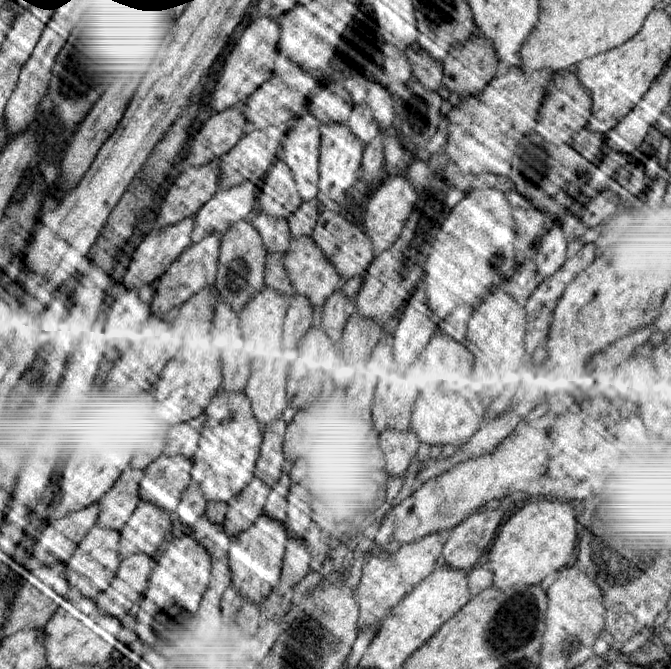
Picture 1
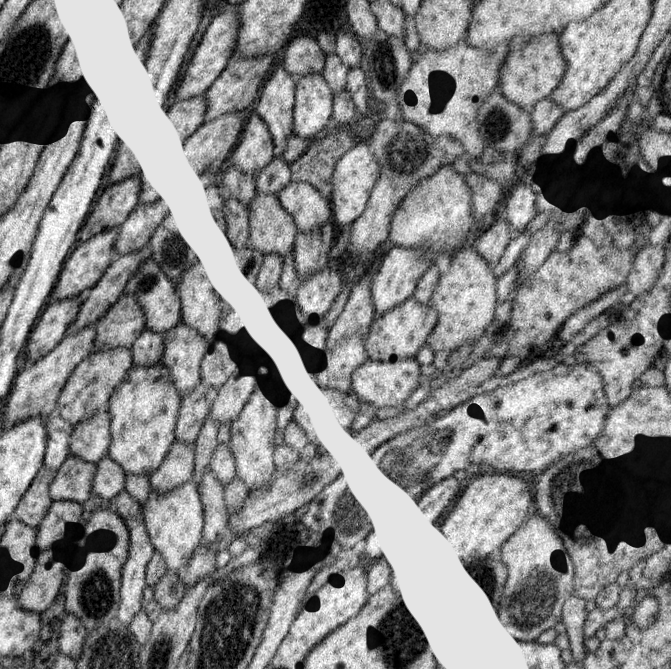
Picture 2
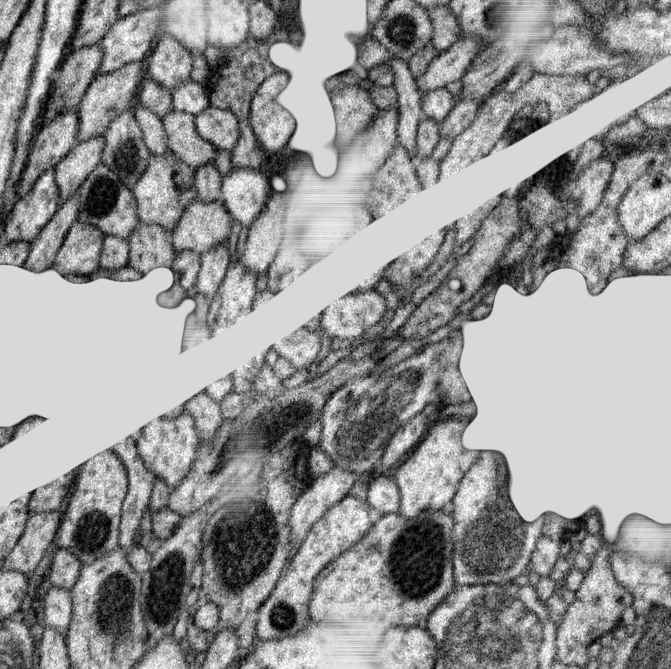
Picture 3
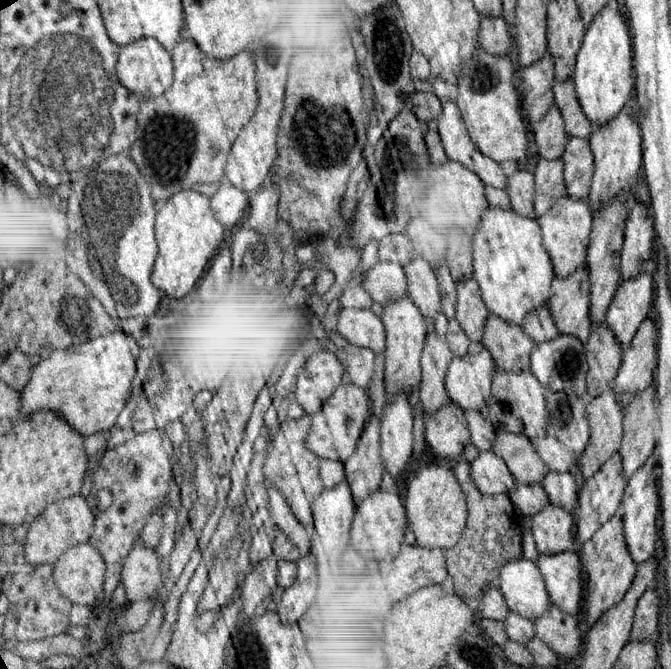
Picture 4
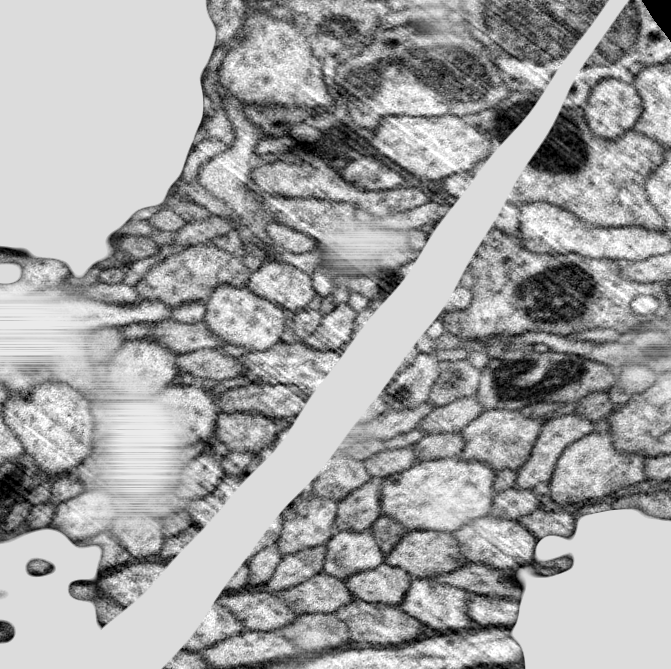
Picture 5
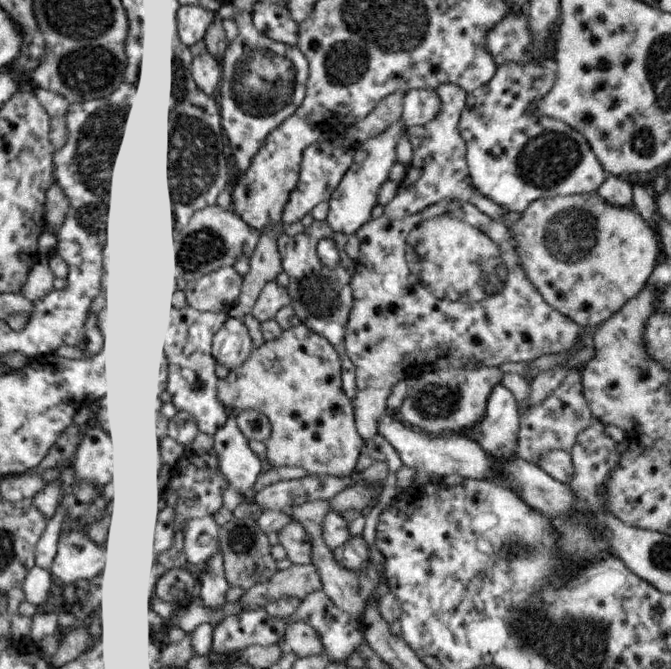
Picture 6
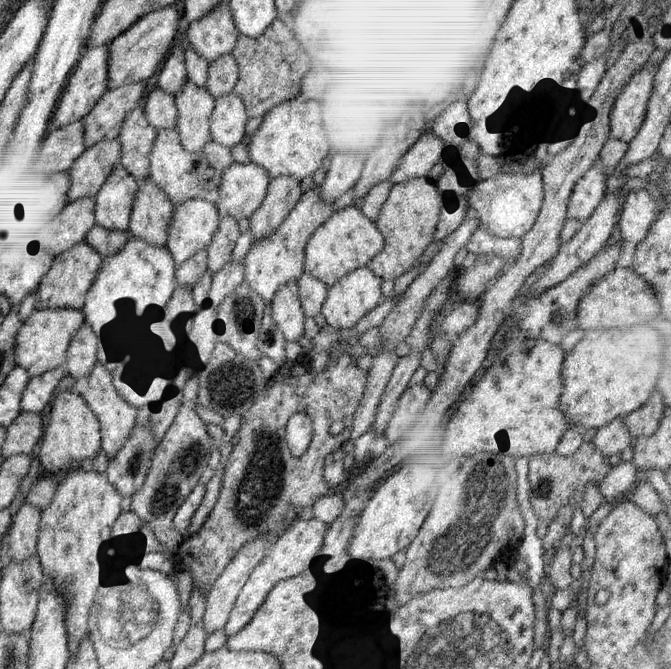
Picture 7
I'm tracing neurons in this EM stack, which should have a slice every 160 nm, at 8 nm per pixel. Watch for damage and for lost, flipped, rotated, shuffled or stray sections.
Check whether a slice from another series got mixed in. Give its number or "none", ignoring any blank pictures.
6

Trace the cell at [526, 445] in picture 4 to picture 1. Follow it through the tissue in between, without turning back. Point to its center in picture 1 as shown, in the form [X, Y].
[311, 273]

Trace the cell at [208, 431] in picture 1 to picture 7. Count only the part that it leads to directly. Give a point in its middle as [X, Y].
[132, 287]

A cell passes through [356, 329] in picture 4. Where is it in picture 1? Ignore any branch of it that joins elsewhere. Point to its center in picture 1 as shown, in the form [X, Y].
[400, 449]

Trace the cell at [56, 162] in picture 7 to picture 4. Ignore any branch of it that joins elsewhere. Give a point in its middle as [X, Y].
[639, 417]

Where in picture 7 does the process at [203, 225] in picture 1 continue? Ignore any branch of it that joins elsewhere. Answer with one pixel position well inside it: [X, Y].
[68, 228]

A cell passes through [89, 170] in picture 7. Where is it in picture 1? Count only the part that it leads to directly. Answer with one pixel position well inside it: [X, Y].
[253, 156]

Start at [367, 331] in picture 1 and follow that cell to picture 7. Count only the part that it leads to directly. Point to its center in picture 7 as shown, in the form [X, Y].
[242, 187]

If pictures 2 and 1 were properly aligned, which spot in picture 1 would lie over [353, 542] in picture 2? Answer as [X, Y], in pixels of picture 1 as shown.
[434, 549]

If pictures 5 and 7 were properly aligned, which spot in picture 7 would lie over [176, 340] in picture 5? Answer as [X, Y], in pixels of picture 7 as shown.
[367, 185]

